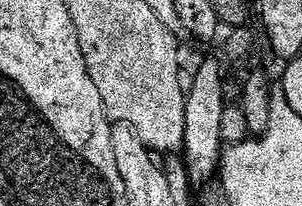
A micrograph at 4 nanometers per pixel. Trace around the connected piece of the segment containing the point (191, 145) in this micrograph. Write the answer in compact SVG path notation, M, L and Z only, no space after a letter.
M214 59L204 60L193 72L193 83L187 91L184 115L184 145L182 157L193 186L208 182L220 167L222 136L220 135L221 116L228 104L224 97L222 69Z

